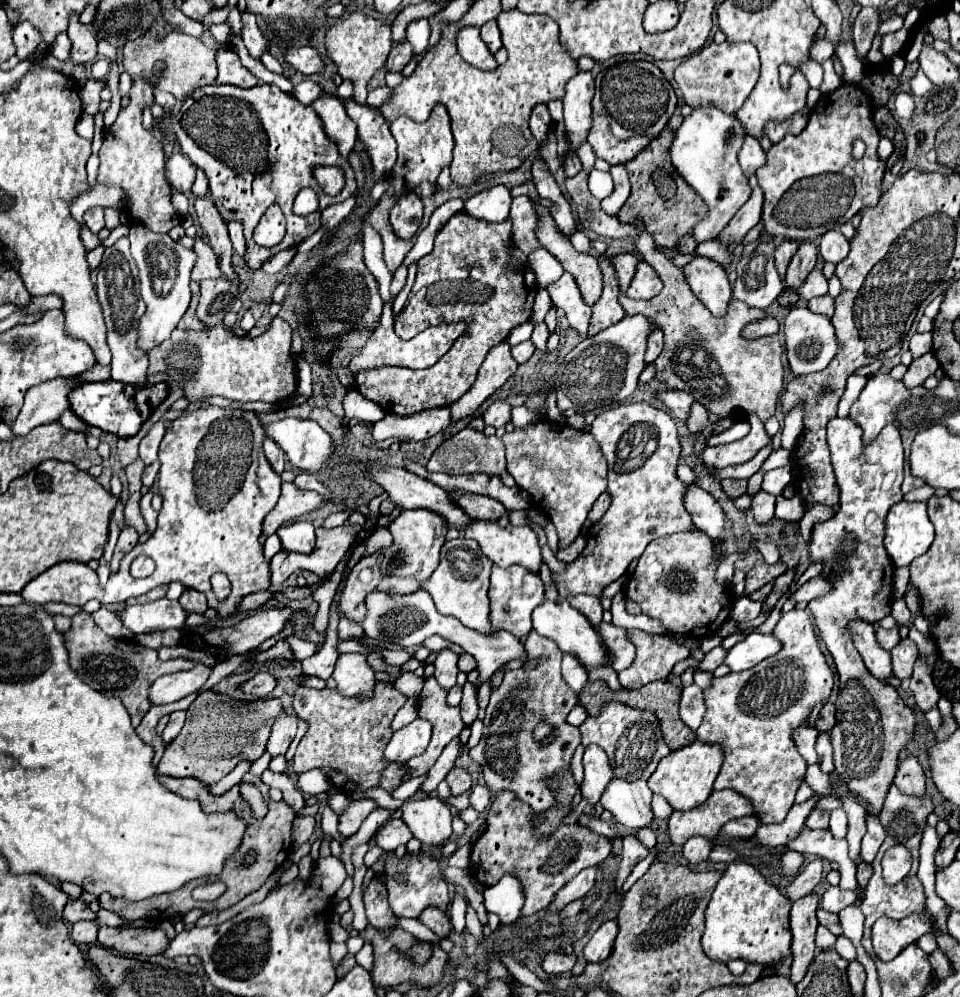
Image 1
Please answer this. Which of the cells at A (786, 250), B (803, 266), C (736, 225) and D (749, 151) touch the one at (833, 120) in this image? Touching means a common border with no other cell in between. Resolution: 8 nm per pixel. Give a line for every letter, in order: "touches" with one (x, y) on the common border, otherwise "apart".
A: touches (789, 237)
B: touches (808, 241)
C: touches (762, 203)
D: touches (762, 165)

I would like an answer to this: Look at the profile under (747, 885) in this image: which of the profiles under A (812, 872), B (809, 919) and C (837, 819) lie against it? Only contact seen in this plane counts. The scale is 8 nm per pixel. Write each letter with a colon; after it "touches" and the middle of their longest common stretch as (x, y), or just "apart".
A: touches (787, 896)
B: touches (790, 929)
C: apart

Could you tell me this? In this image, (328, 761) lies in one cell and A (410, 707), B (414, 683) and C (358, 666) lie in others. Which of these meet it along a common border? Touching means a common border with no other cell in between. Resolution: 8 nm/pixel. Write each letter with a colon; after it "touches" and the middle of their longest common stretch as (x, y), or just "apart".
A: touches (395, 714)
B: touches (400, 692)
C: touches (355, 696)

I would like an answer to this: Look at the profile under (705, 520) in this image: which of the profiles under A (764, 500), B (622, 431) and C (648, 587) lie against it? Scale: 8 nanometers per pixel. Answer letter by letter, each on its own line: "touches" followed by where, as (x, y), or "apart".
A: apart
B: touches (686, 509)
C: touches (705, 533)

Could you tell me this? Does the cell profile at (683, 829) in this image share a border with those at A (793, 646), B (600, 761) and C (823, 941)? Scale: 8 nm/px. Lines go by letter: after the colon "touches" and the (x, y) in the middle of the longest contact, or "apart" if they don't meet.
A: touches (742, 796)
B: apart
C: apart

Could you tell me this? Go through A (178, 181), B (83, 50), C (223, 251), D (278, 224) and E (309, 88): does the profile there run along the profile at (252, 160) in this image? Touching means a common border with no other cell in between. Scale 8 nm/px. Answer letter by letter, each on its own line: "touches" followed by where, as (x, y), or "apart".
A: touches (188, 158)
B: apart
C: touches (217, 208)
D: touches (261, 218)
E: touches (299, 100)

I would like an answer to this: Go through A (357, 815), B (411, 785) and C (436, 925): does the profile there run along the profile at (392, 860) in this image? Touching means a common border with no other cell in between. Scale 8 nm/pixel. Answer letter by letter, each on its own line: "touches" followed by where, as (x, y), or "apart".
A: apart
B: apart
C: touches (431, 907)

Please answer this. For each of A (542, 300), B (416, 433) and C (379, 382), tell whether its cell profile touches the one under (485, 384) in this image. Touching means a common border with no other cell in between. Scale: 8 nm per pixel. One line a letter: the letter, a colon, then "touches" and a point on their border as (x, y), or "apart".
A: apart
B: touches (449, 414)
C: touches (477, 372)

